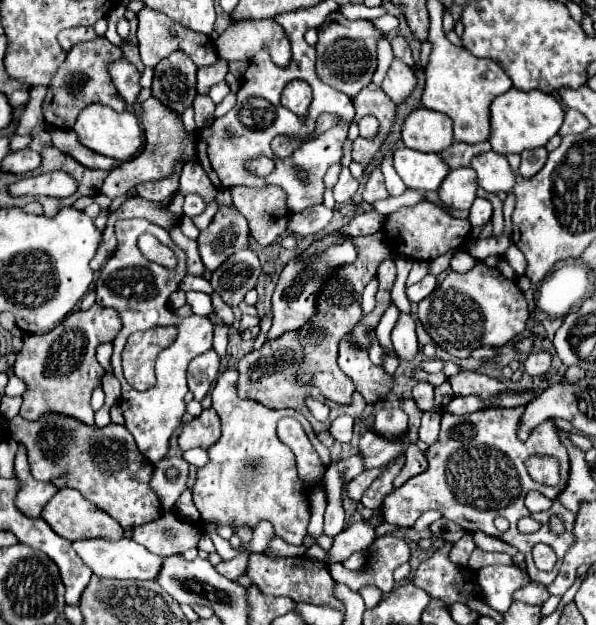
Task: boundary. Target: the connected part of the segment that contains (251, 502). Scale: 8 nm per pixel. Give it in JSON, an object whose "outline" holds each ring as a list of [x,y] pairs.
{"outline":[[[227,369],[215,383],[213,389],[213,409],[221,417],[221,437],[215,445],[207,449],[209,463],[197,469],[197,479],[193,485],[193,503],[201,513],[201,519],[215,521],[219,525],[249,525],[255,527],[257,521],[265,519],[273,525],[275,533],[291,545],[301,545],[307,535],[309,525],[309,487],[303,485],[295,473],[295,457],[287,445],[283,445],[275,435],[275,425],[281,417],[295,417],[309,441],[315,445],[321,461],[329,465],[331,457],[327,447],[315,437],[309,421],[295,409],[267,409],[265,405],[239,399],[235,391],[237,371]]]}

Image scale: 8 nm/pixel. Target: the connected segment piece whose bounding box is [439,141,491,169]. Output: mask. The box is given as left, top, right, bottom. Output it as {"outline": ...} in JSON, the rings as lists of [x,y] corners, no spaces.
{"outline":[[[453,141],[451,147],[445,149],[443,153],[439,153],[439,155],[449,165],[449,169],[457,169],[457,167],[467,167],[471,157],[475,157],[479,153],[485,153],[485,151],[491,151],[489,143],[471,145],[471,143],[457,143],[457,141]]]}

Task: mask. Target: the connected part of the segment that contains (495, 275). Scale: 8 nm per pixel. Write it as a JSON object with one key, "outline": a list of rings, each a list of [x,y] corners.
{"outline":[[[495,255],[487,257],[485,261],[477,261],[473,269],[467,273],[451,271],[445,281],[419,303],[419,321],[423,323],[425,331],[431,335],[431,339],[447,353],[459,353],[459,357],[469,357],[471,349],[485,347],[485,345],[505,345],[513,337],[517,337],[525,329],[525,321],[529,319],[529,309],[523,293],[517,289],[517,275],[513,267],[507,263],[505,257]]]}

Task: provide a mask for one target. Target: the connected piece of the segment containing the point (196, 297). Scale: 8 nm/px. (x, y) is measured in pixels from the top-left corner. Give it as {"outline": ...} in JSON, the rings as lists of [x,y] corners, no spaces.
{"outline":[[[189,291],[187,293],[187,303],[191,305],[195,315],[213,315],[213,305],[211,305],[211,297],[205,293],[197,293],[197,291]]]}

